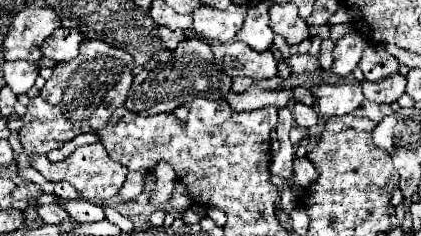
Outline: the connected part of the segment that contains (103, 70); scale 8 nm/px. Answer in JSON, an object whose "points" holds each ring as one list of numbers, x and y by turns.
{"points":[[83,41,75,59,57,63,53,77,45,83,43,91,29,101,27,113,19,117,23,121,23,127,19,129,19,141,23,145,23,153,17,157,19,175,39,184,45,193,53,194,54,184,31,169,27,165,27,157,57,149,81,133,103,129,109,123,113,111,123,107,127,101,127,91,133,81,133,67,133,57,129,53,105,41]]}

